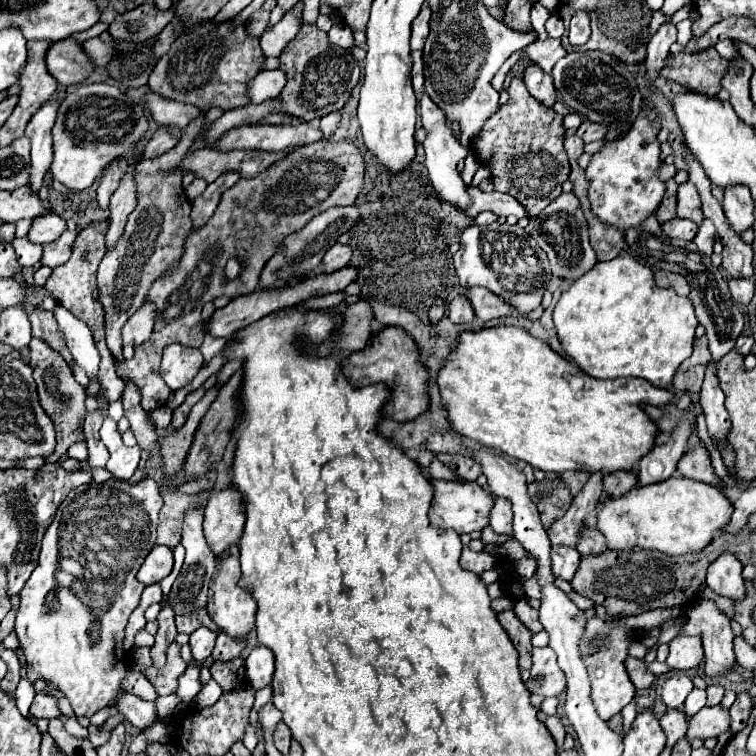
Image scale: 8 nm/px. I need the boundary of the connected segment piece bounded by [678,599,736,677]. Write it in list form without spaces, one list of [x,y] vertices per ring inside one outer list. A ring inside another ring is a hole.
[[[696,601],[688,611],[688,623],[678,635],[702,635],[706,655],[706,675],[716,677],[734,669],[734,633],[730,619],[716,607],[714,601]]]

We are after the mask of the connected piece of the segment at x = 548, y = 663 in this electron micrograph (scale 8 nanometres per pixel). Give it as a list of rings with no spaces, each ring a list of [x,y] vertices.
[[[536,647],[532,651],[532,669],[526,687],[530,693],[542,697],[558,697],[566,689],[564,673],[558,667],[554,651],[550,647]]]

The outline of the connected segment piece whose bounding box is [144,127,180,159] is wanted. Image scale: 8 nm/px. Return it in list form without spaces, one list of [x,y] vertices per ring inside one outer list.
[[[158,127],[156,133],[152,135],[152,139],[146,143],[146,149],[144,149],[144,159],[154,159],[154,157],[160,157],[162,153],[170,151],[180,139],[174,137],[170,133],[168,127]]]

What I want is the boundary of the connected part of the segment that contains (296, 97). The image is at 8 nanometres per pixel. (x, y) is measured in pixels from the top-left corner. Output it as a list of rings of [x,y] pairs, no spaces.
[[[304,21],[300,23],[296,37],[282,51],[278,69],[286,73],[286,85],[280,93],[282,101],[286,101],[286,109],[282,113],[298,121],[312,121],[316,117],[340,111],[350,99],[350,93],[360,79],[360,65],[352,57],[352,53],[348,49],[330,45],[328,35],[324,31]]]

